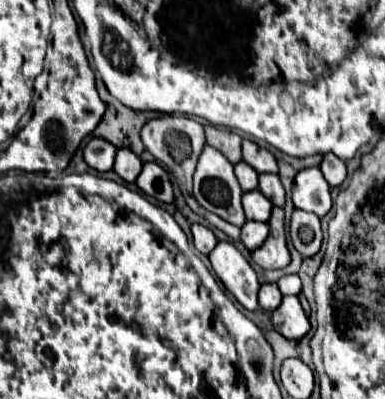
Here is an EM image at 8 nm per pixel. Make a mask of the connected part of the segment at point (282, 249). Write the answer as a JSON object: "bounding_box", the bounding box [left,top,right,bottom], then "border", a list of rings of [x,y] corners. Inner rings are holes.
{"bounding_box":[253,208,291,268],"border":[[[273,208],[269,218],[269,236],[261,248],[253,250],[253,260],[261,268],[285,268],[291,262],[291,254],[285,240],[285,224],[283,224],[283,208]]]}

